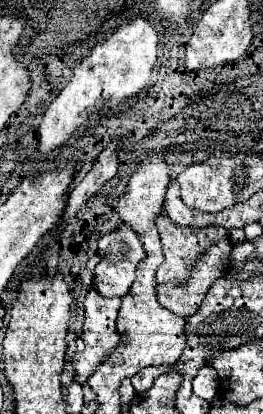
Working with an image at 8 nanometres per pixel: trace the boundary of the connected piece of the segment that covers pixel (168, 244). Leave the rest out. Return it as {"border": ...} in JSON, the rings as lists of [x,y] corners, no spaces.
{"border":[[[160,215],[156,219],[156,225],[158,225],[158,233],[160,233],[160,239],[162,239],[162,251],[164,251],[164,263],[158,267],[156,271],[156,281],[158,283],[184,283],[192,271],[192,267],[196,265],[196,259],[200,255],[206,253],[206,249],[210,249],[212,245],[224,241],[224,239],[230,239],[228,231],[222,229],[222,227],[210,227],[210,229],[188,229],[188,227],[178,227],[174,225],[172,221],[168,221],[168,217]]]}

